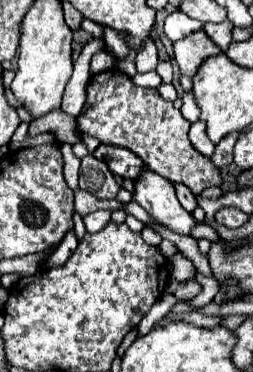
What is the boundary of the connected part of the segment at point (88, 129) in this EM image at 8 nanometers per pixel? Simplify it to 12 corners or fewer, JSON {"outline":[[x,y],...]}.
{"outline":[[91,76],[79,134],[197,196],[221,184],[157,88]]}

